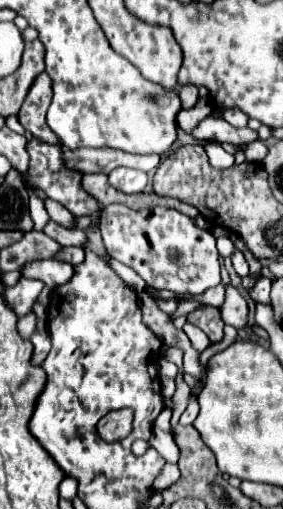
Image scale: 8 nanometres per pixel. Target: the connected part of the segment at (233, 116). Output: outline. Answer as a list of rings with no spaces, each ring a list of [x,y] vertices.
[[[228,108],[224,110],[224,120],[232,124],[234,128],[244,128],[248,124],[248,116],[240,108]]]

